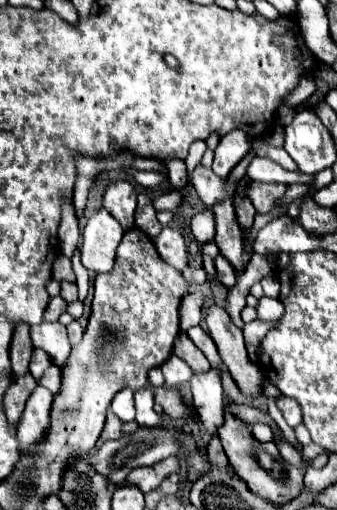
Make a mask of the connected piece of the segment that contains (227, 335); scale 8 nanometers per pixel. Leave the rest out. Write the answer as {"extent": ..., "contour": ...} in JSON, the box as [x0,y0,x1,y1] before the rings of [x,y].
{"extent":[206,305,262,395],"contour":[[[218,305],[208,309],[206,325],[208,325],[210,337],[214,339],[218,347],[222,363],[228,367],[238,387],[246,395],[258,395],[260,381],[262,381],[262,369],[256,363],[250,363],[246,347],[244,347],[244,339],[242,339],[242,329],[238,329],[230,321],[226,311]]]}

